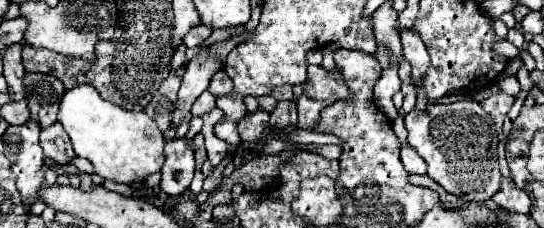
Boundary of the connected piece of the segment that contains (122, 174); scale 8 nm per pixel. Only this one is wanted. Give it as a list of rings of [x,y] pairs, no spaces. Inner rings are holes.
[[[80,84],[64,92],[58,122],[70,136],[76,156],[90,160],[94,172],[102,178],[130,184],[160,172],[164,164],[164,138],[156,122],[144,112],[128,112],[112,102],[106,102],[98,90],[88,84]]]

